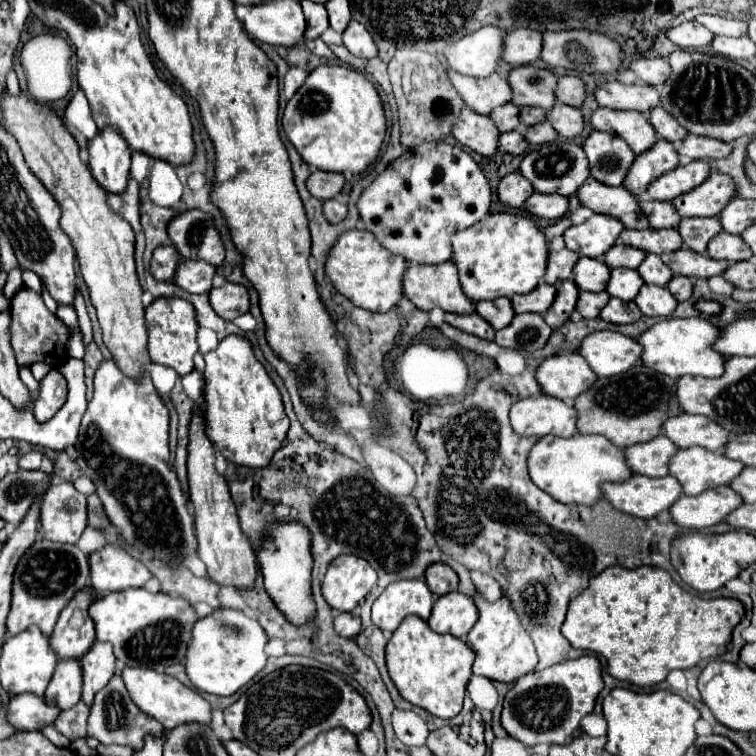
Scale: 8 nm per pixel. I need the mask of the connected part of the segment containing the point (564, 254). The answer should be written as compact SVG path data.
M568 248L564 250L550 250L548 252L548 272L544 280L548 284L558 284L560 280L568 280L572 276L572 268L580 256Z

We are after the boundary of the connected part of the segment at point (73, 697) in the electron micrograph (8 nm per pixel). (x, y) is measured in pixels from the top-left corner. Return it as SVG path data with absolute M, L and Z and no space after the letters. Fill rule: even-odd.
M60 660L46 688L46 702L58 706L60 710L68 710L80 700L80 688L82 688L80 660Z

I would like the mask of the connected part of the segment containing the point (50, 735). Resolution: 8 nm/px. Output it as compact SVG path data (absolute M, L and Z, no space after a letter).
M46 726L46 728L42 730L42 734L44 734L54 746L58 746L58 748L68 748L68 746L70 746L70 740L64 738L54 726Z

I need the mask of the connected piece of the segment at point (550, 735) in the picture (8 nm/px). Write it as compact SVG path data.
M582 656L576 660L554 664L542 672L522 676L504 698L502 726L504 730L532 748L536 744L564 744L580 728L580 720L594 710L596 698L602 692L604 682L600 676L600 662L594 656Z

